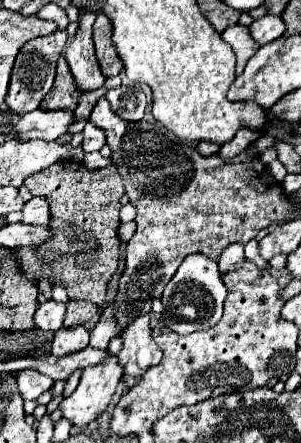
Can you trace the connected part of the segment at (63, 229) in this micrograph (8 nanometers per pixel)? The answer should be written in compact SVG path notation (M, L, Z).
M63 161L27 177L25 187L33 195L43 195L49 201L51 229L55 229L55 237L51 237L47 245L39 245L39 249L19 247L17 259L21 263L21 271L25 277L35 281L41 277L51 277L53 283L61 281L69 299L87 299L101 307L105 303L107 283L119 263L119 199L125 193L119 171L115 165L91 171L83 163Z

